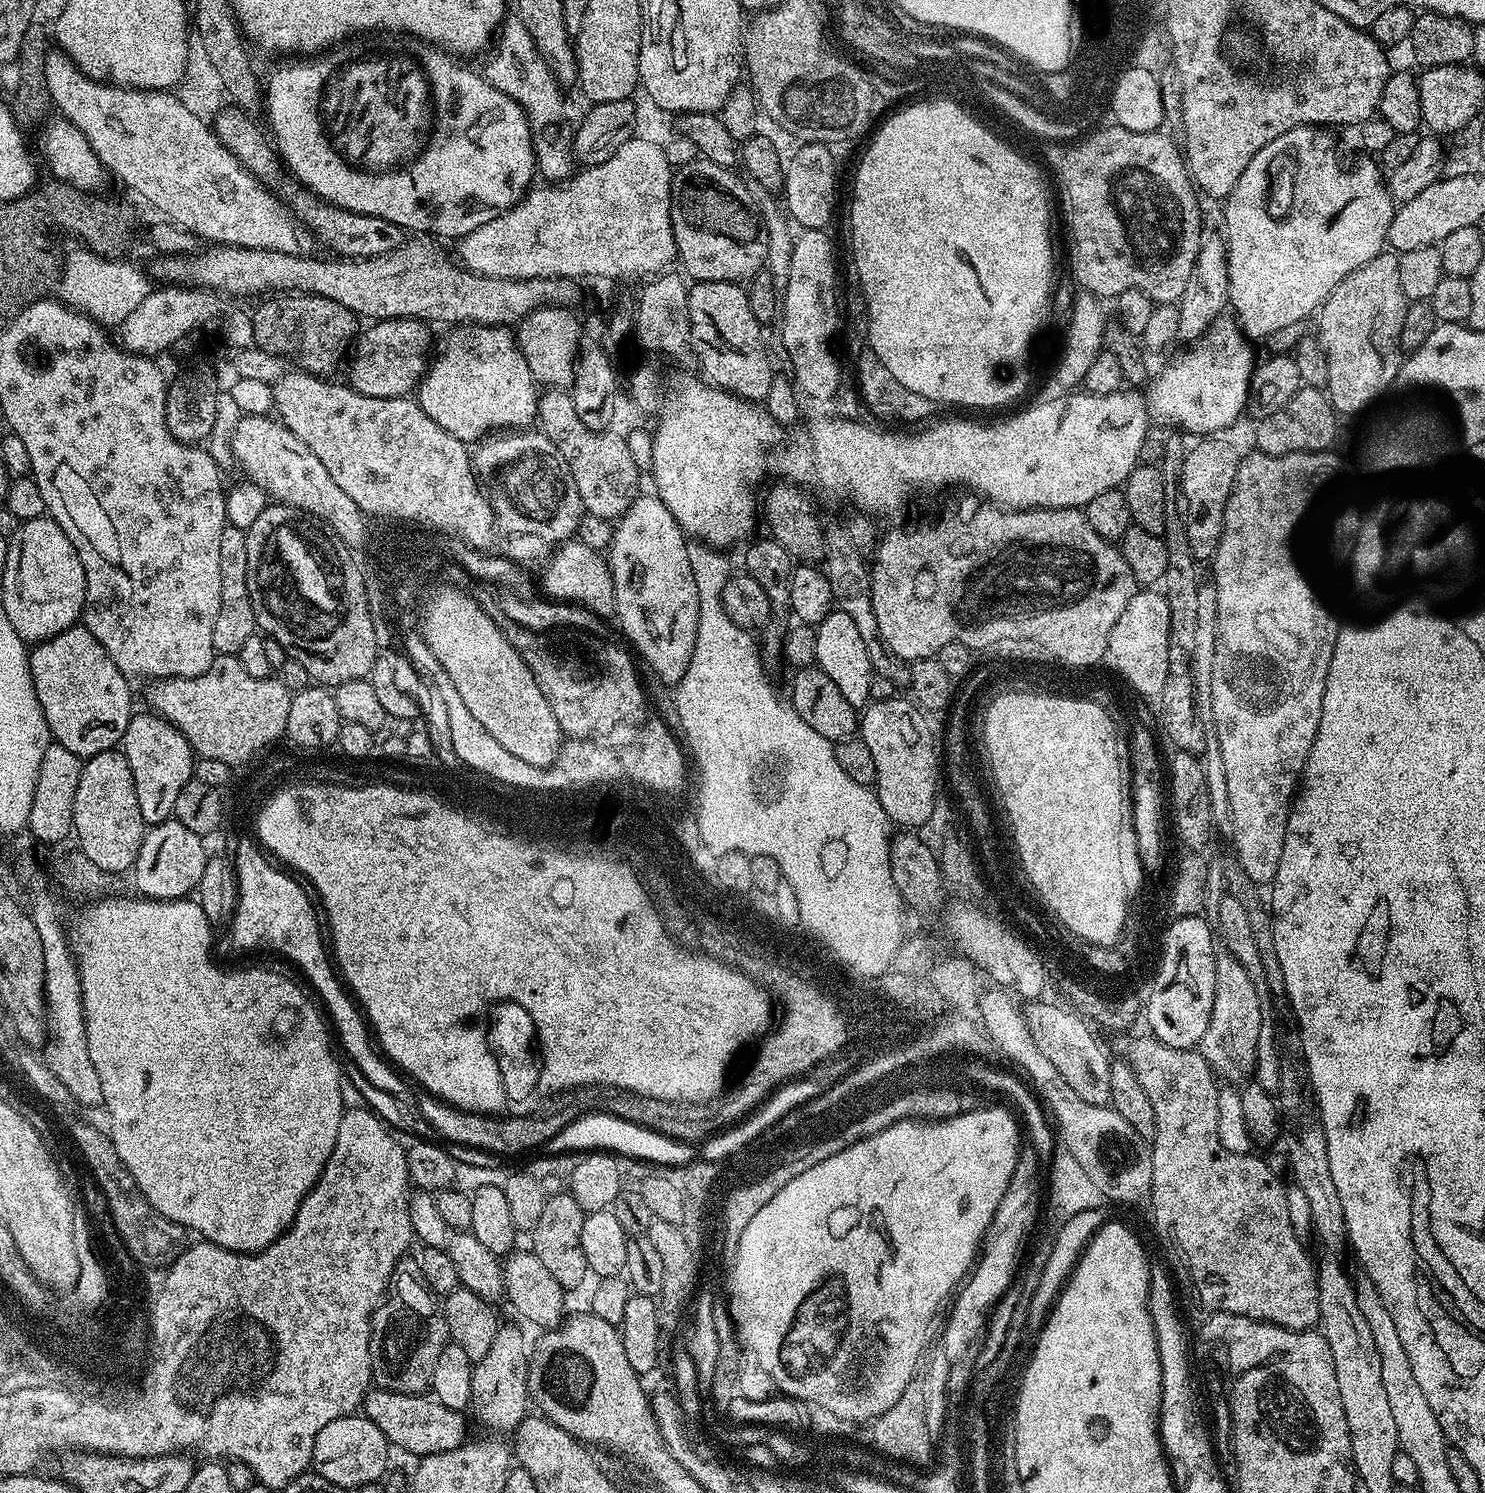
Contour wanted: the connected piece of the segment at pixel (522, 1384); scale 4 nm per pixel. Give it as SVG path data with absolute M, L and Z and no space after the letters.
M501 1323L486 1358L475 1361L472 1370L472 1404L476 1416L492 1428L515 1430L530 1412L528 1394L529 1349L524 1349L524 1332L512 1324Z

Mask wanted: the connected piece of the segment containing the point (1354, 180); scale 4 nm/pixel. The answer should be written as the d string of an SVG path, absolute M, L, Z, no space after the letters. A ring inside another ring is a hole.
M1303 124L1294 130L1286 130L1286 134L1274 138L1274 142L1262 146L1262 150L1258 150L1258 154L1254 154L1254 158L1250 158L1250 166L1246 166L1246 170L1242 170L1242 178L1238 178L1234 190L1223 201L1224 228L1222 227L1222 235L1224 245L1228 248L1228 302L1231 311L1236 311L1235 319L1245 337L1251 338L1253 341L1271 338L1278 330L1283 330L1284 327L1290 326L1294 322L1308 320L1311 312L1312 315L1319 313L1326 298L1334 290L1334 286L1338 286L1338 282L1342 282L1342 278L1346 278L1346 274L1358 270L1358 266L1366 266L1366 262L1370 262L1370 258L1378 258L1378 254L1385 251L1388 244L1390 222L1394 222L1398 204L1392 199L1392 193L1389 192L1387 183L1382 179L1381 165L1375 159L1366 158L1370 160L1360 160L1357 162L1356 168L1344 169L1340 165L1339 158L1336 157L1336 140L1328 132L1331 131L1327 127L1315 124ZM1287 168L1292 171L1292 197L1289 200L1287 182L1272 180L1279 172L1284 172Z

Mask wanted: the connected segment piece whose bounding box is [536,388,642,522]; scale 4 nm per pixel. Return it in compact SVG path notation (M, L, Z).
M548 388L539 393L536 415L539 431L558 448L573 474L581 509L589 516L613 522L624 516L641 491L642 476L641 468L634 462L634 454L630 454L627 435L619 436L616 430L592 432L582 426L571 395L562 388Z

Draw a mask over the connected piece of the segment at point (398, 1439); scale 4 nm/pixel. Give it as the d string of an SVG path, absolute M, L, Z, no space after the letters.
M373 1387L364 1396L362 1415L375 1422L393 1449L401 1448L415 1458L454 1450L469 1439L465 1413L450 1410L450 1406L442 1406L428 1394L411 1396Z

